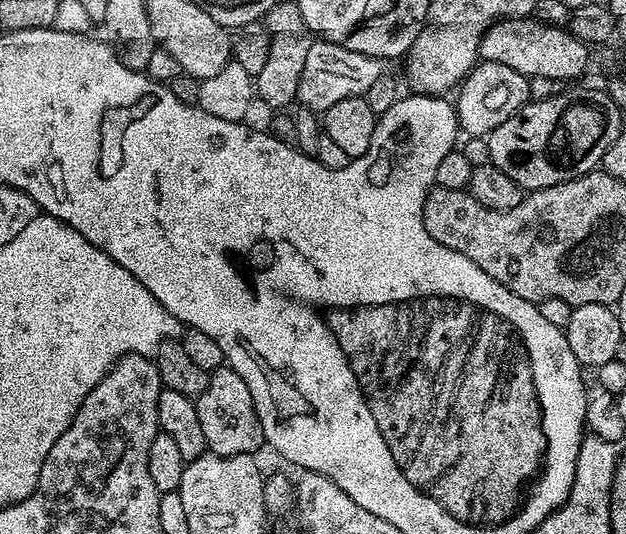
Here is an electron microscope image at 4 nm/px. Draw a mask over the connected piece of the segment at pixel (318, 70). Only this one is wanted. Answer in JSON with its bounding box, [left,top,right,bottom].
[298,40,385,114]

